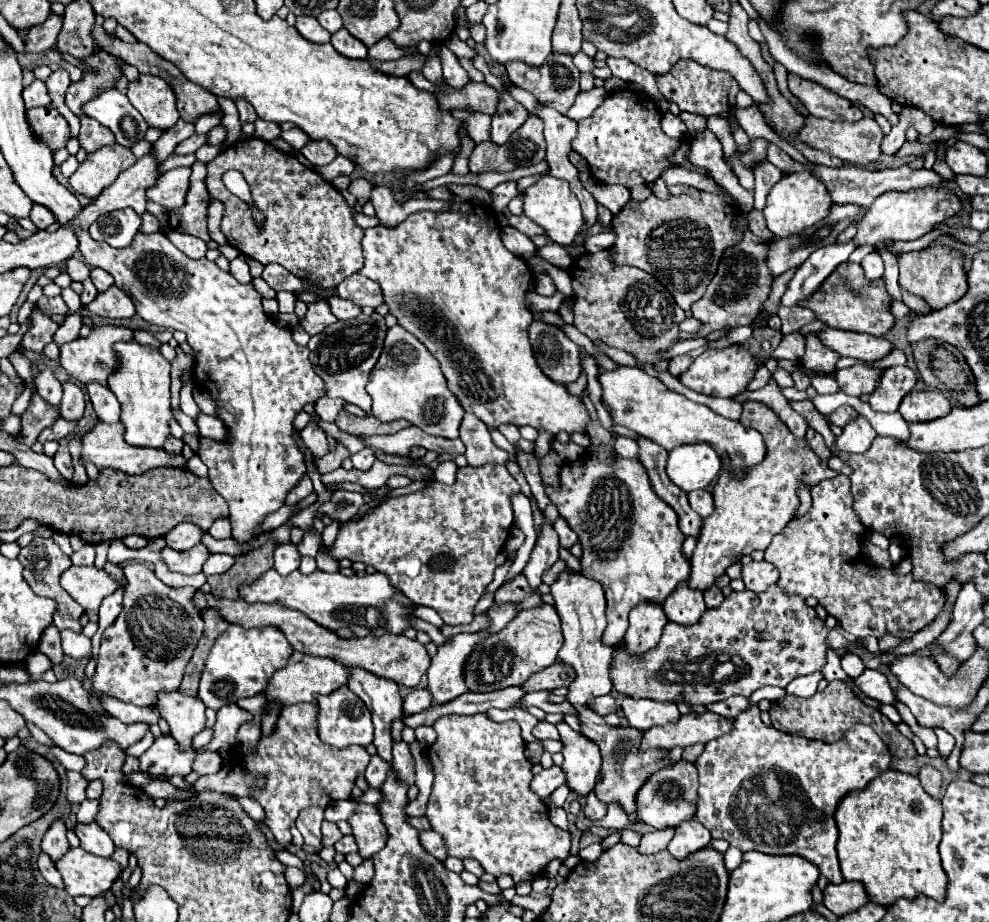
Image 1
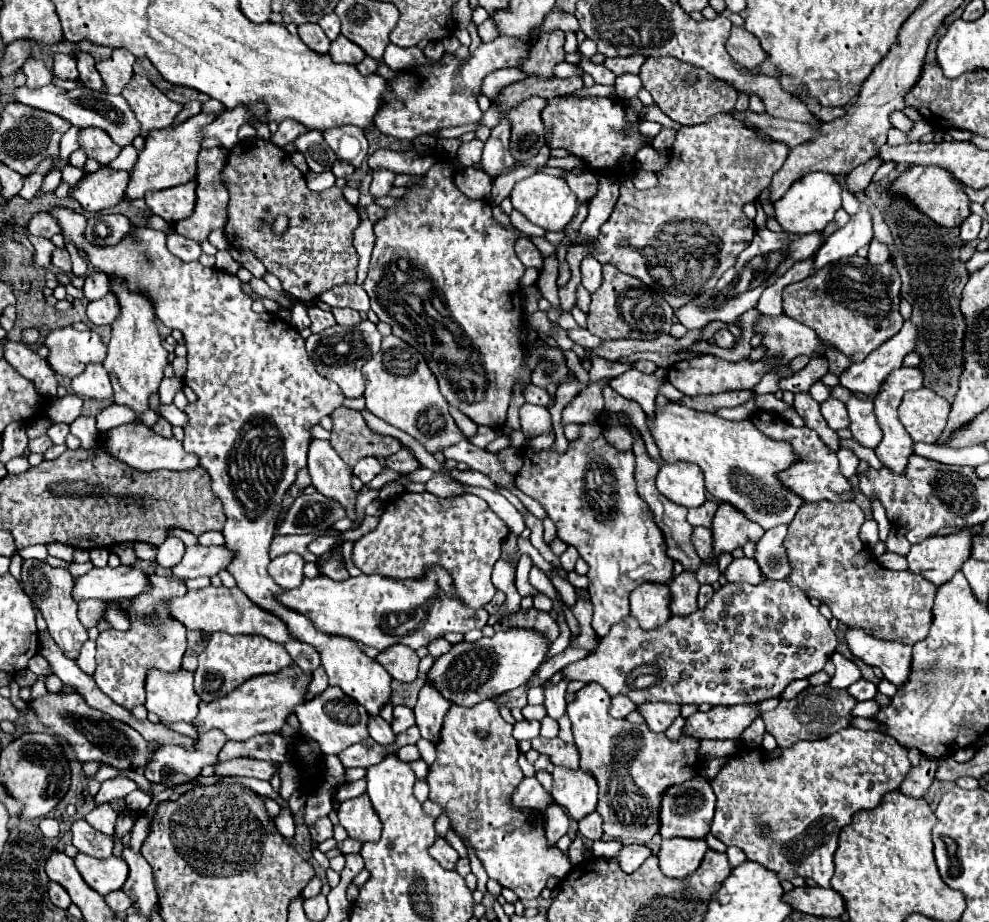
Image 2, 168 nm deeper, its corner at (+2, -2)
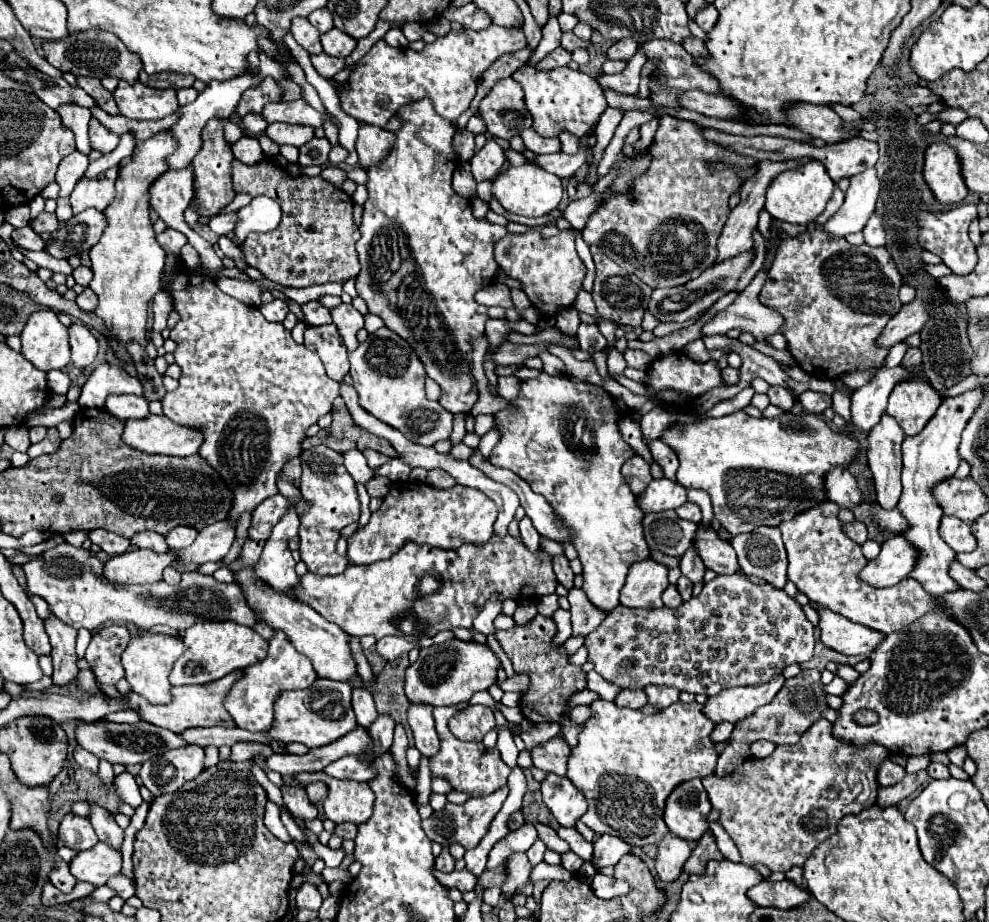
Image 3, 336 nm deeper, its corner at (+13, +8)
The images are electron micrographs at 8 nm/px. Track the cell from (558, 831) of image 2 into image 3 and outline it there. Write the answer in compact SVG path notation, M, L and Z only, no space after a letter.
M537 840L529 850L527 850L527 858L529 862L535 866L539 862L543 862L543 854L545 854L545 844L541 840Z

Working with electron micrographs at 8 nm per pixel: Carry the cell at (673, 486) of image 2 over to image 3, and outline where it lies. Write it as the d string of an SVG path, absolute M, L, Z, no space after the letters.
M667 478L651 480L643 494L637 496L637 504L643 514L675 510L687 502L685 488L679 482L671 482Z

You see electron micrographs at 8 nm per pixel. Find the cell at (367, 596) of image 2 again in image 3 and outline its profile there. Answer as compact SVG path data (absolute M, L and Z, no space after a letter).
M497 534L491 536L491 542L485 542L483 546L459 546L459 550L435 550L431 546L415 546L407 544L403 550L393 554L387 562L375 562L371 566L347 566L347 570L339 576L317 576L313 572L307 572L301 576L301 582L297 586L297 596L307 606L317 610L325 620L335 622L339 628L343 628L351 636L375 636L377 640L385 636L403 636L407 634L403 622L413 620L413 634L419 634L419 638L433 638L441 630L453 630L453 628L471 628L473 620L477 618L479 610L485 608L491 596L499 596L499 600L537 600L541 596L553 594L557 588L555 572L551 568L551 556L539 546L539 552L527 550L521 538L513 538L511 534L505 534L505 538L497 538Z

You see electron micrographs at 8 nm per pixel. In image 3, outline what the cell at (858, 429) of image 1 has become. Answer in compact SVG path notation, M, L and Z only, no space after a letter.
M897 366L897 368L883 368L875 372L871 382L855 390L851 396L851 422L861 430L871 430L885 414L887 398L891 390L899 382L913 378L927 380L927 374L923 374L923 366L915 366L915 368Z

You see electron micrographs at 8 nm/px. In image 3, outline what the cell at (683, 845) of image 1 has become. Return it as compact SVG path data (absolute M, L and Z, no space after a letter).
M667 834L659 846L657 846L657 858L655 858L655 870L661 878L661 882L669 884L675 882L681 874L683 864L687 862L691 854L691 846L687 840Z

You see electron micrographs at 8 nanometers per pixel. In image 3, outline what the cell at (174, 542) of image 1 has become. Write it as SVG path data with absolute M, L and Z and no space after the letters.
M143 532L143 534L135 534L131 538L131 546L135 548L149 548L153 552L165 552L167 544L165 544L165 536L155 534L155 532Z

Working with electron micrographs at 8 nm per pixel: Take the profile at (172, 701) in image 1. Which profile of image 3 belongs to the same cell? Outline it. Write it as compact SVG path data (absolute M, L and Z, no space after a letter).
M137 628L137 632L131 634L131 642L123 652L123 668L125 678L131 684L131 688L145 696L151 704L165 704L171 700L171 684L169 684L169 672L175 664L175 660L185 652L185 644L179 636L165 636L165 634L153 634L149 630Z

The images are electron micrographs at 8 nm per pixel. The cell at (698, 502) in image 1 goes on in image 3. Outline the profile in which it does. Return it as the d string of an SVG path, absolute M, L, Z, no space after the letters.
M691 502L679 506L679 510L675 510L675 514L677 514L679 518L689 520L689 522L695 522L695 524L701 522L701 510L699 510L697 504L691 504Z

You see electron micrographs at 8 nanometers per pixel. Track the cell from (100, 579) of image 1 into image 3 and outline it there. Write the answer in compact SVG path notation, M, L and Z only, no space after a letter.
M147 548L129 550L111 558L103 570L109 582L121 584L153 584L161 580L161 574L167 566L175 562L175 552L167 550L163 554L155 554Z

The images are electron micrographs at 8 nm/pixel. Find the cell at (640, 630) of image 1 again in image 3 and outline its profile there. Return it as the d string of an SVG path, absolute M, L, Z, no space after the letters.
M653 558L631 566L621 590L621 604L629 608L661 608L661 594L669 586L669 568Z

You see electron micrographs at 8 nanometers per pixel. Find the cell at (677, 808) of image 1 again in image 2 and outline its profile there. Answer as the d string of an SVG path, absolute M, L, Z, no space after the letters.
M700 774L692 776L690 780L682 784L670 786L662 794L662 808L660 808L660 836L662 838L674 838L674 836L684 836L684 838L704 838L710 832L710 822L714 816L714 802L716 796L708 784L706 778Z

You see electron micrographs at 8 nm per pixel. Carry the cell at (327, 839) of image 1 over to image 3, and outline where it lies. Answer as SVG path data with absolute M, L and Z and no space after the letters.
M283 784L281 786L283 792L283 802L285 806L299 818L303 818L305 822L317 818L317 808L309 802L307 792L301 784Z

